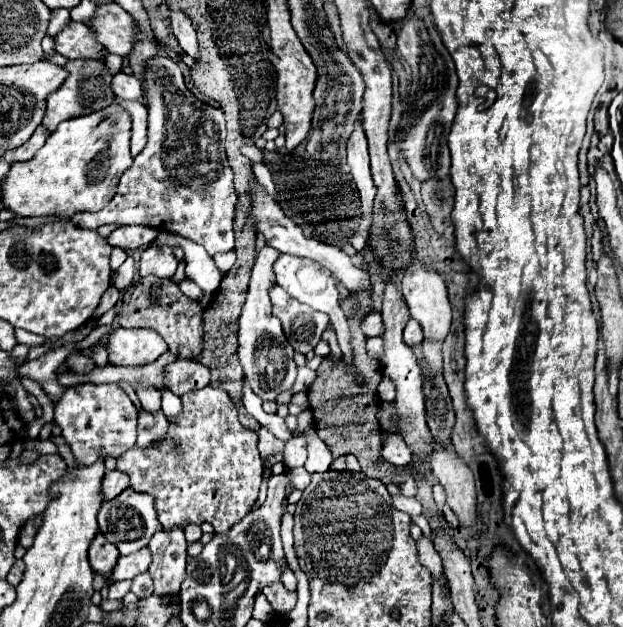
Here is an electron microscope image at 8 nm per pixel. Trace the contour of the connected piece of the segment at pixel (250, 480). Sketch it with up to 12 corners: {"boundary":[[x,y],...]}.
{"boundary":[[219,387],[161,443],[117,457],[163,529],[227,533],[263,481],[257,433]]}

